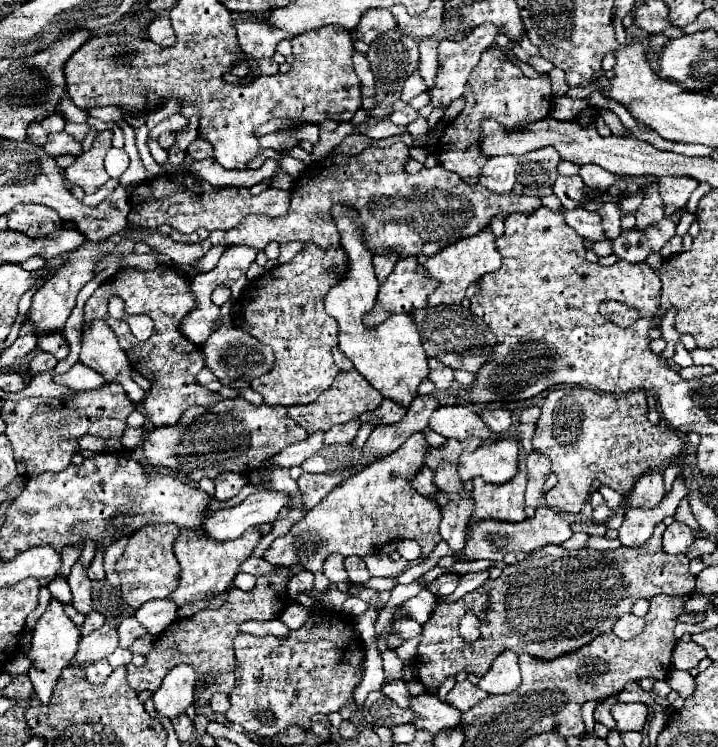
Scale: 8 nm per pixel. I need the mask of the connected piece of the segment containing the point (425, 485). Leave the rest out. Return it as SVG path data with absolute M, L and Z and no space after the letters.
M424 466L424 468L416 474L416 478L412 480L412 486L414 486L422 496L426 496L428 500L438 502L438 500L436 500L438 488L436 488L436 484L434 484L434 472L432 472L428 466Z

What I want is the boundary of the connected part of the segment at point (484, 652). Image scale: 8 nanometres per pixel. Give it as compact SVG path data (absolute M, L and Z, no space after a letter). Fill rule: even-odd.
M660 522L654 528L654 534L646 540L646 544L638 548L620 546L618 550L600 552L590 548L566 550L562 546L544 546L540 550L530 552L524 560L506 566L498 580L486 580L480 588L452 604L440 602L428 622L422 626L421 642L416 648L416 658L412 660L418 682L422 682L426 688L440 688L448 678L454 678L460 672L476 674L478 678L482 678L492 666L492 658L496 658L504 650L512 650L516 654L532 654L544 662L556 660L578 650L580 646L586 646L596 636L610 632L618 618L628 614L638 598L650 600L656 594L690 594L694 590L696 580L688 570L688 558L686 554L674 556L664 552L664 528L666 526ZM468 610L474 612L480 620L480 638L474 640L474 644L468 644L462 636L458 636L458 624Z

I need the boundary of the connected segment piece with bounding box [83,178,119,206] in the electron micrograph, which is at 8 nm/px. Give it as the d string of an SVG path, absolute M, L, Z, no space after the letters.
M110 178L100 190L90 196L84 196L83 203L87 206L96 206L101 203L106 197L108 197L113 190L118 186L119 180L115 178Z

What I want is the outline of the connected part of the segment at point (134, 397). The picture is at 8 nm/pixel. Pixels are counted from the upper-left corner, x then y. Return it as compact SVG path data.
M94 320L88 328L84 328L80 362L102 374L106 382L122 384L132 404L142 402L144 390L132 380L128 358L118 346L116 334L102 320Z

